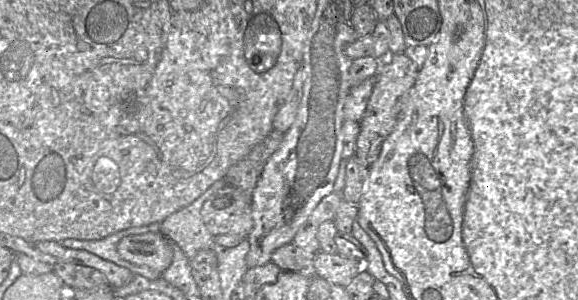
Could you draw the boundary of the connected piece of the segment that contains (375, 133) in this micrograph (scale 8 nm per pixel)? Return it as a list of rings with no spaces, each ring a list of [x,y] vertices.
[[[404,52],[389,54],[382,60],[365,113],[360,120],[360,132],[356,140],[355,156],[364,163],[372,164],[378,158],[384,140],[397,124],[407,95],[416,82],[418,72],[416,64]]]

